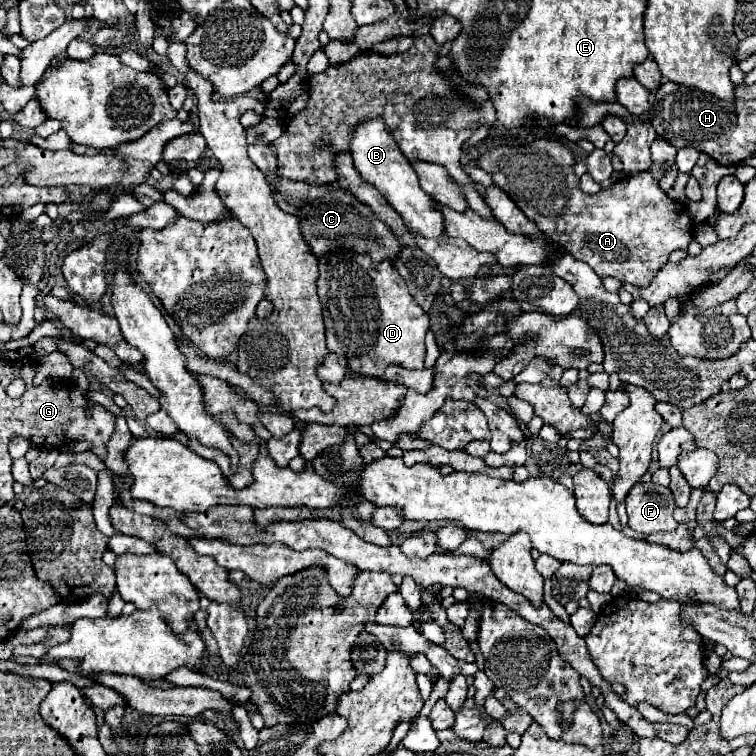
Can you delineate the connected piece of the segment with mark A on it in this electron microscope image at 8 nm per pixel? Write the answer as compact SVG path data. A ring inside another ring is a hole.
M538 138L526 144L502 144L478 158L478 166L492 176L494 184L516 202L540 232L558 242L568 254L586 262L598 276L614 276L636 288L646 288L652 276L668 262L670 252L686 250L692 240L692 220L686 206L670 200L648 170L636 176L622 176L610 188L602 188L590 196L580 190L580 178L572 172L575 163L572 150L552 138Z

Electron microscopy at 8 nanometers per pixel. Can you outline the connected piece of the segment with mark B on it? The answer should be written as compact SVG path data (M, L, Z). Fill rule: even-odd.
M380 118L364 120L354 126L352 138L350 138L350 154L354 158L354 168L360 172L360 176L380 190L380 194L392 204L392 208L412 228L412 232L416 232L424 238L444 238L446 236L444 224L442 224L442 214L438 210L434 210L436 202L420 188L418 176L412 170L412 164L400 152L396 140L392 136L388 136L384 122Z

